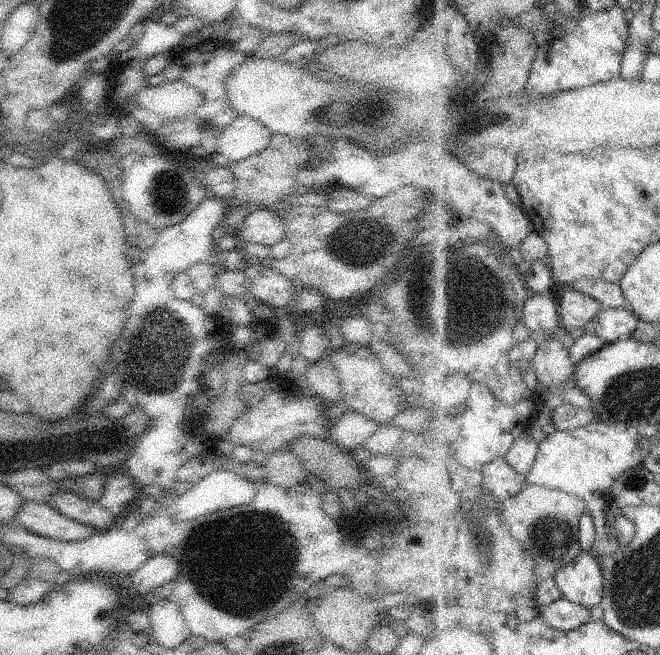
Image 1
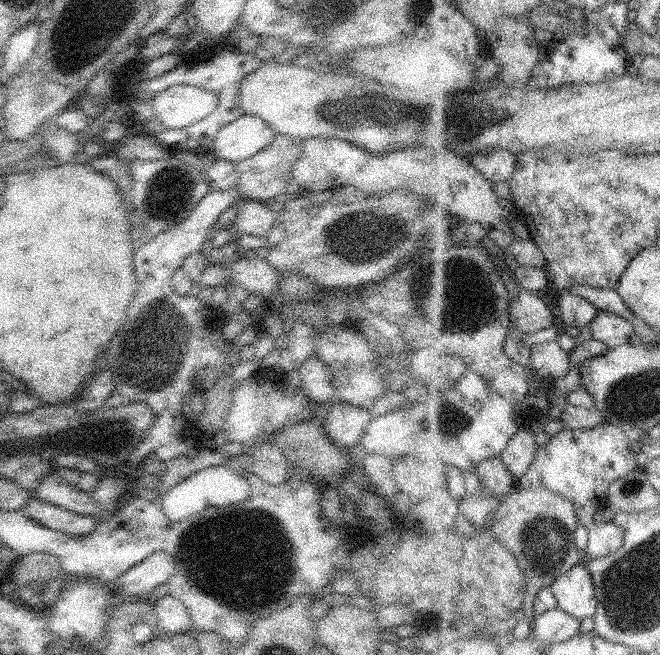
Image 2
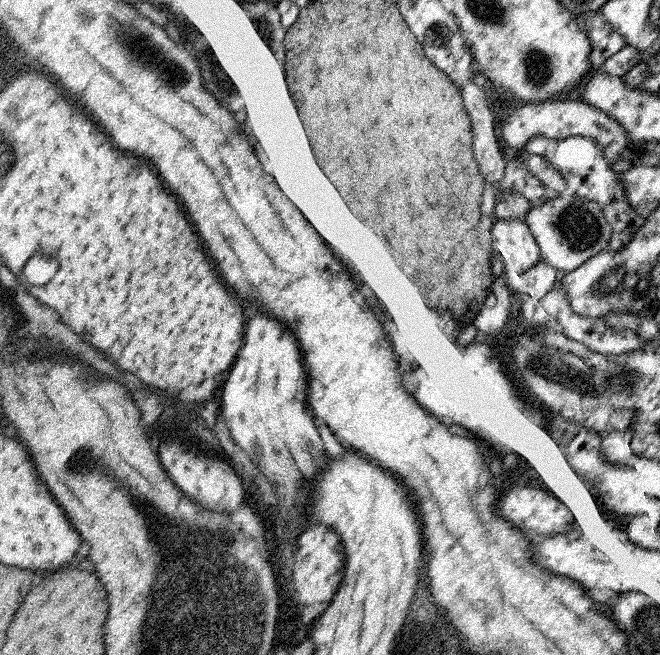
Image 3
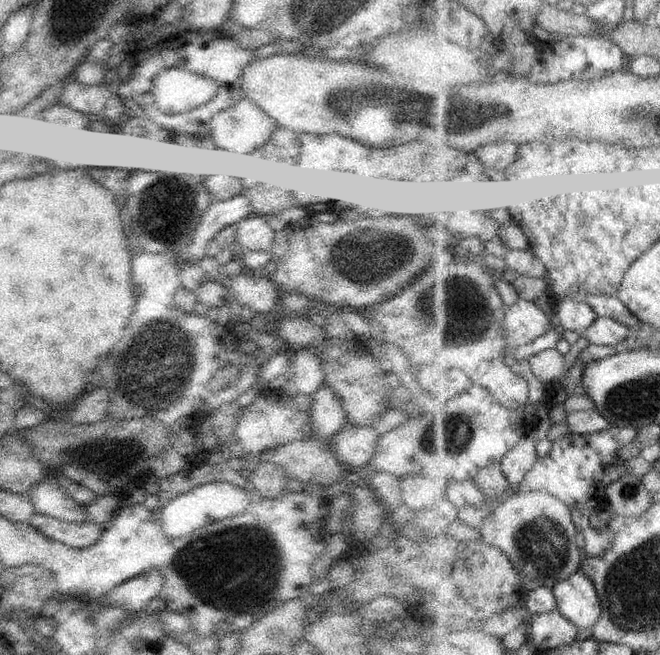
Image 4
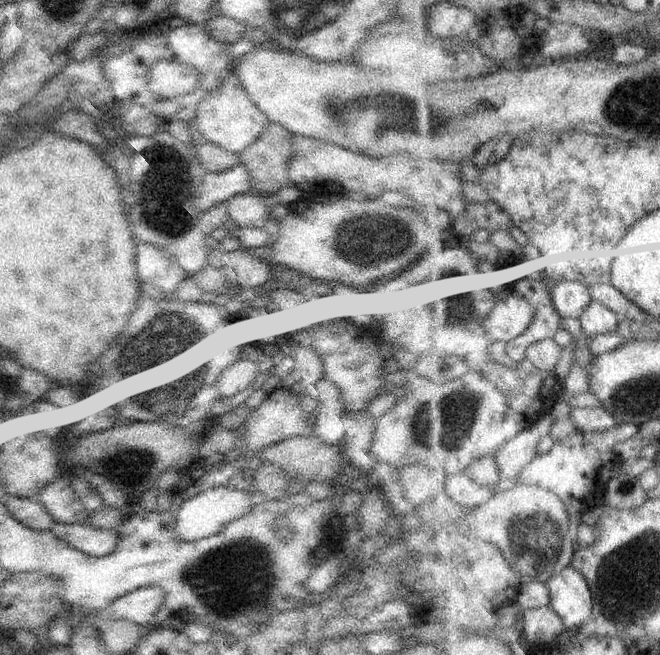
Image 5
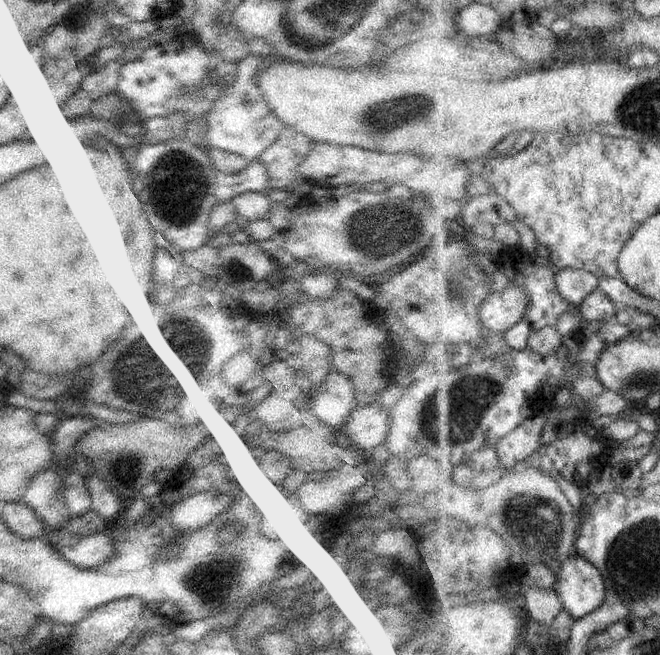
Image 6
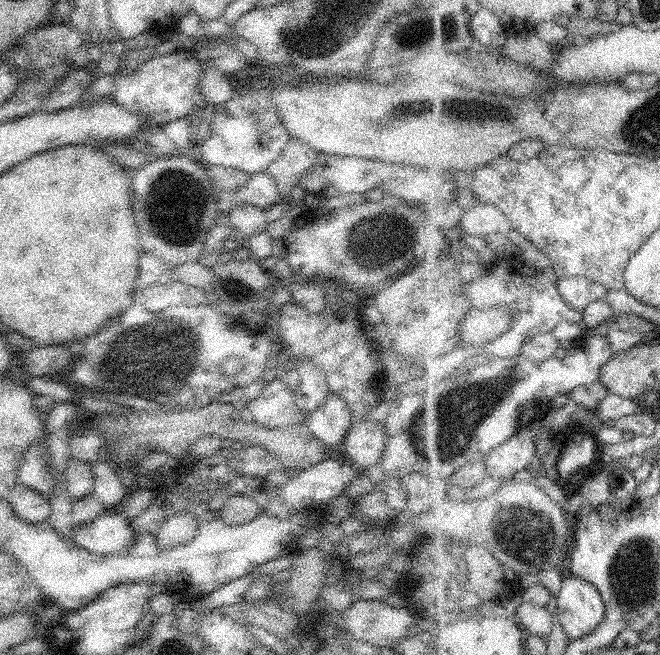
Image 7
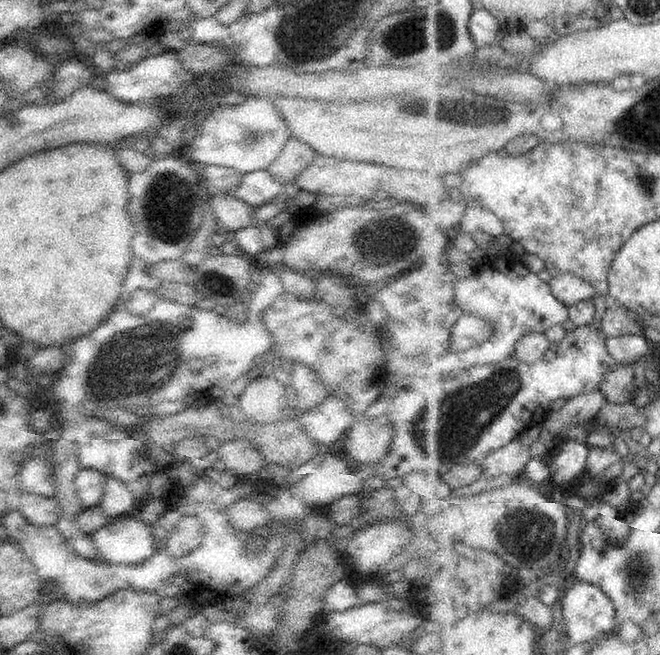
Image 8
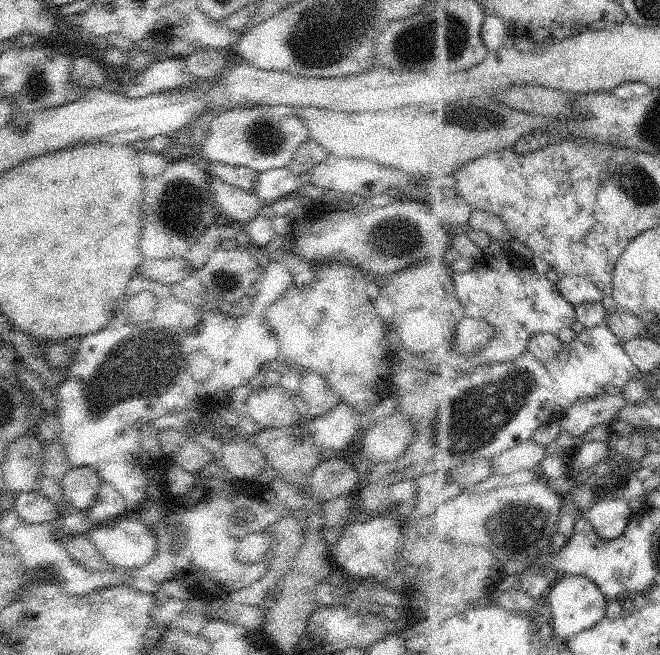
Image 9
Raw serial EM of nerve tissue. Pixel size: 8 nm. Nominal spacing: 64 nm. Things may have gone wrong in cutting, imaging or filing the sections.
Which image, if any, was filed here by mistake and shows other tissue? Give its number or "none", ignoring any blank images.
3

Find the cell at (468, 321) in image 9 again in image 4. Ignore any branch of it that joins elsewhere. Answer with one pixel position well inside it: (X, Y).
(527, 322)

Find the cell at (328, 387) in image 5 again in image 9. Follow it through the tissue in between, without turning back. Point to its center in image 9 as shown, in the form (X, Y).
(335, 430)

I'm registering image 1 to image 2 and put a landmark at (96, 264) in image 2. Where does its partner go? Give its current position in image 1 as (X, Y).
(90, 265)

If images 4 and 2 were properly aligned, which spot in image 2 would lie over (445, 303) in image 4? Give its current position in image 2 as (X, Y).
(444, 287)

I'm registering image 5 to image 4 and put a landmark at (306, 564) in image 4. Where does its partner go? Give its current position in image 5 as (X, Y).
(314, 574)

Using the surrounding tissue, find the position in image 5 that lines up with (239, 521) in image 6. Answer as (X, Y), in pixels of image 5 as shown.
(250, 523)

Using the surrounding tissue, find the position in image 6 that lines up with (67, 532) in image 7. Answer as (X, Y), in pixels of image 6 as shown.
(61, 550)

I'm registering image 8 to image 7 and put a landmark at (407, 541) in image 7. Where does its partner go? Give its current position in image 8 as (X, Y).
(415, 541)

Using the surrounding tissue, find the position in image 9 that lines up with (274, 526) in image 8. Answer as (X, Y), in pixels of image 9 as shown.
(270, 529)

